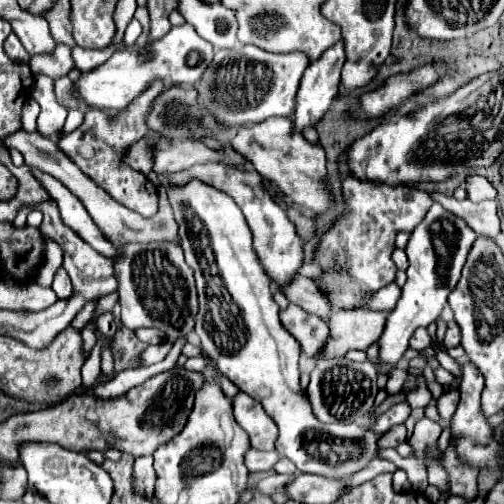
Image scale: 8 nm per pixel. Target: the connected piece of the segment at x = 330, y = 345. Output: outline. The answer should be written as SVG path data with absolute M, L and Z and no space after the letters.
M370 308L334 310L328 318L330 336L318 358L342 358L350 350L366 350L378 342L386 312L374 312Z

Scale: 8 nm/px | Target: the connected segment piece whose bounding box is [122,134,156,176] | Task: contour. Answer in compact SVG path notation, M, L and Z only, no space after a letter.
M150 134L146 140L140 140L140 142L132 144L132 146L124 152L122 162L124 162L126 166L130 166L130 168L134 168L134 170L142 172L144 176L148 176L148 174L150 174L150 170L152 170L150 144L152 144L152 140L154 140L154 138L156 138L156 136L154 136L154 134Z

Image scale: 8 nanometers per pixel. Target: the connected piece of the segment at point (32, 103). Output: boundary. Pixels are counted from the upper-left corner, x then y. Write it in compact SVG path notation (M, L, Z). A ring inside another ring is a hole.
M28 100L22 108L22 130L36 130L36 118L40 114L40 108L36 100Z

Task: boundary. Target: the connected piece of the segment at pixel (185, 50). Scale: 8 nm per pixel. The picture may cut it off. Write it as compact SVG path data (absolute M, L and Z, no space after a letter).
M182 24L172 28L162 40L150 42L142 52L134 48L124 48L122 52L114 54L108 62L96 66L90 72L82 72L78 82L74 82L74 96L92 108L122 110L156 78L164 80L166 86L192 86L202 78L212 58L214 48L206 40L202 40L190 24Z

